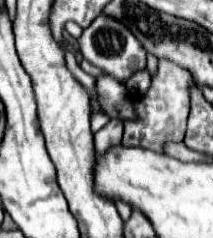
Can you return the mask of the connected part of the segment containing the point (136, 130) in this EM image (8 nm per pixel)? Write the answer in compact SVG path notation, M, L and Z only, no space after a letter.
M159 59L159 71L153 77L147 95L135 103L137 121L125 121L123 145L155 149L161 153L163 143L183 141L187 117L189 117L189 105L191 105L191 85L195 85L195 79L187 69L171 61Z

